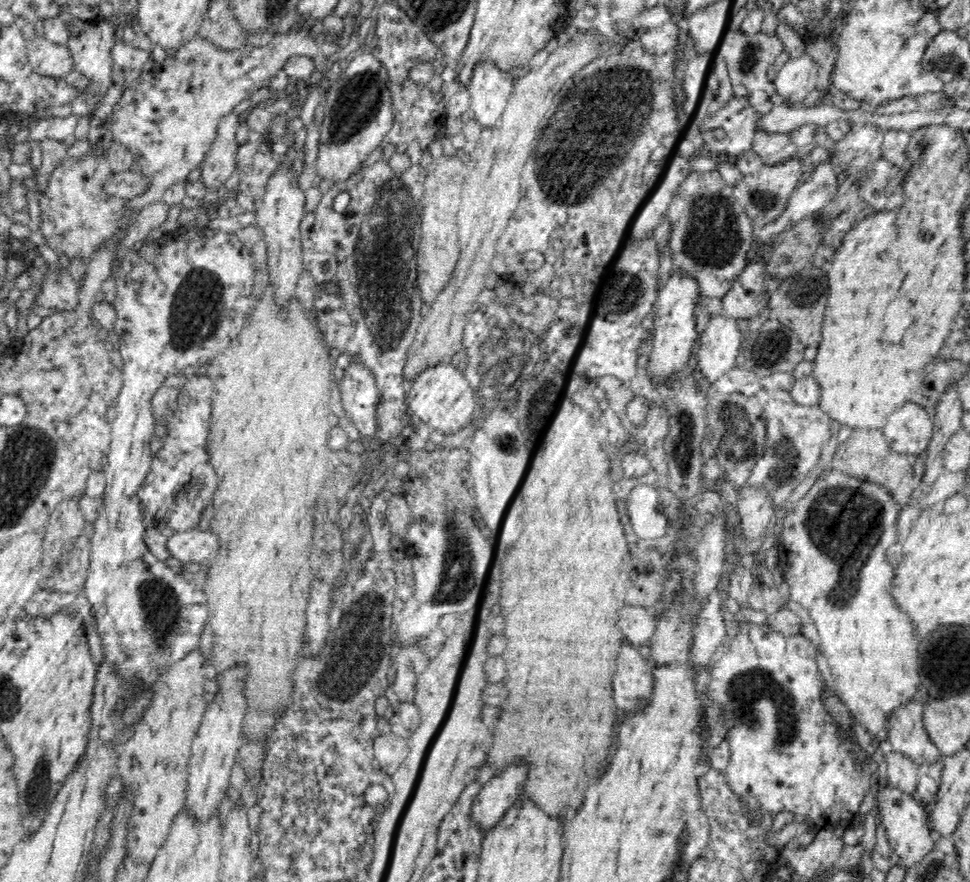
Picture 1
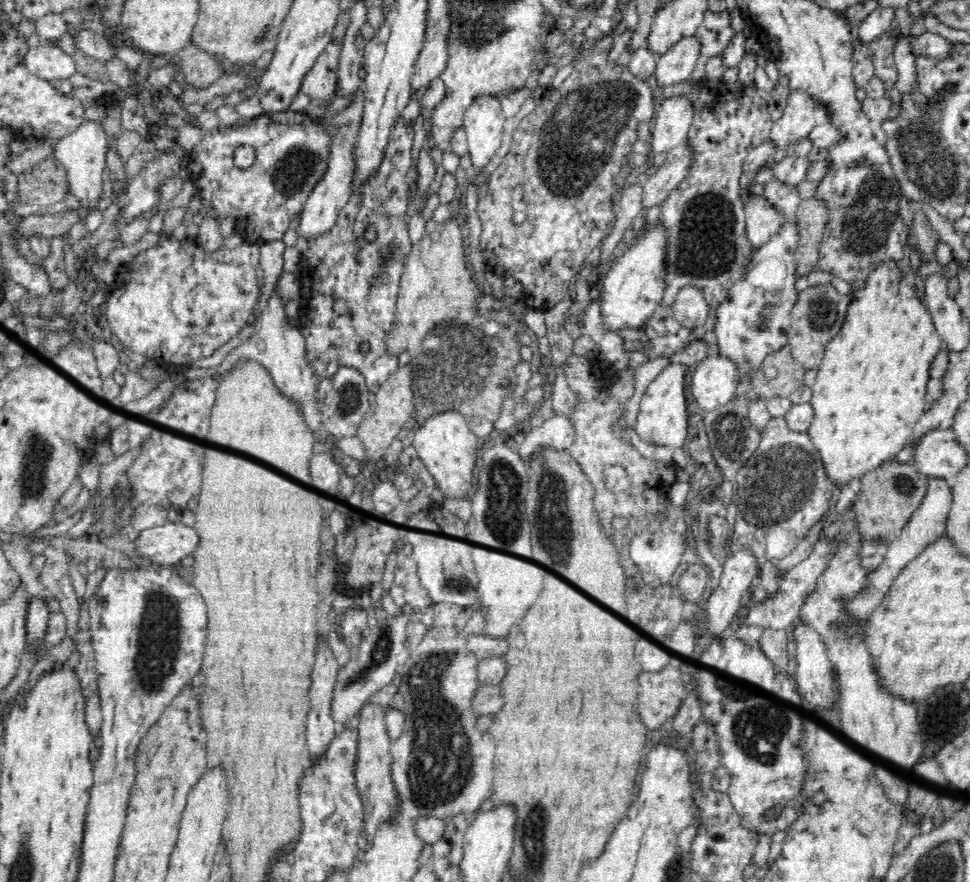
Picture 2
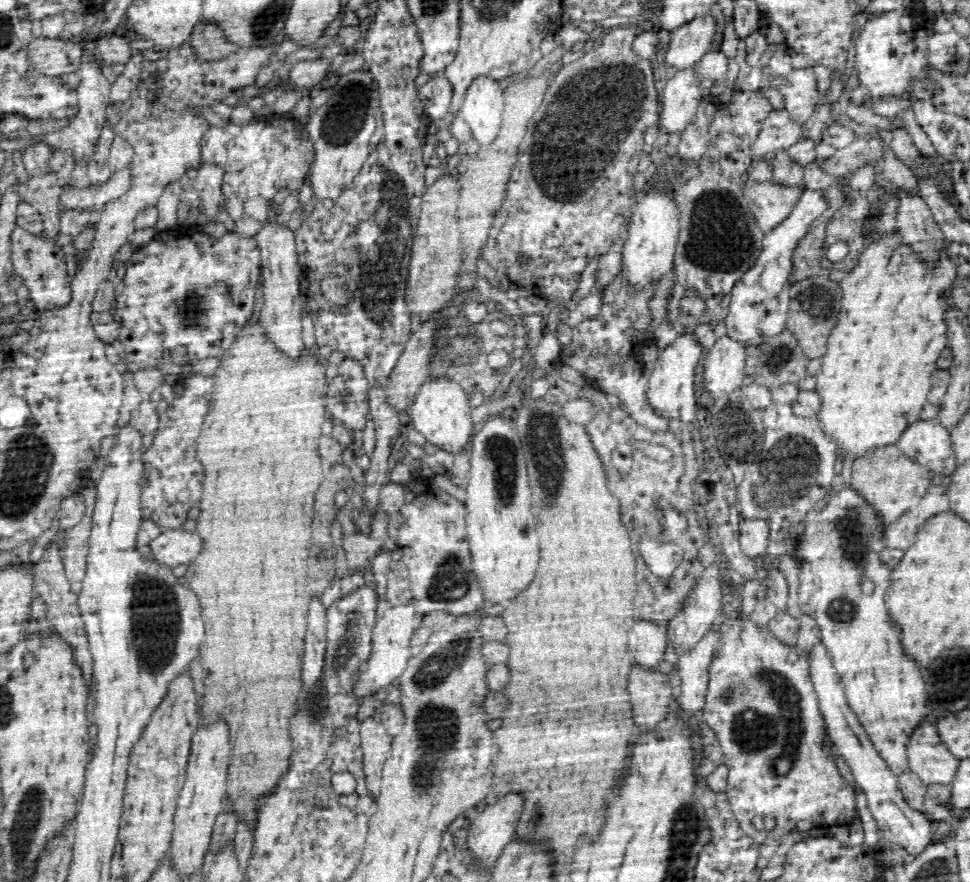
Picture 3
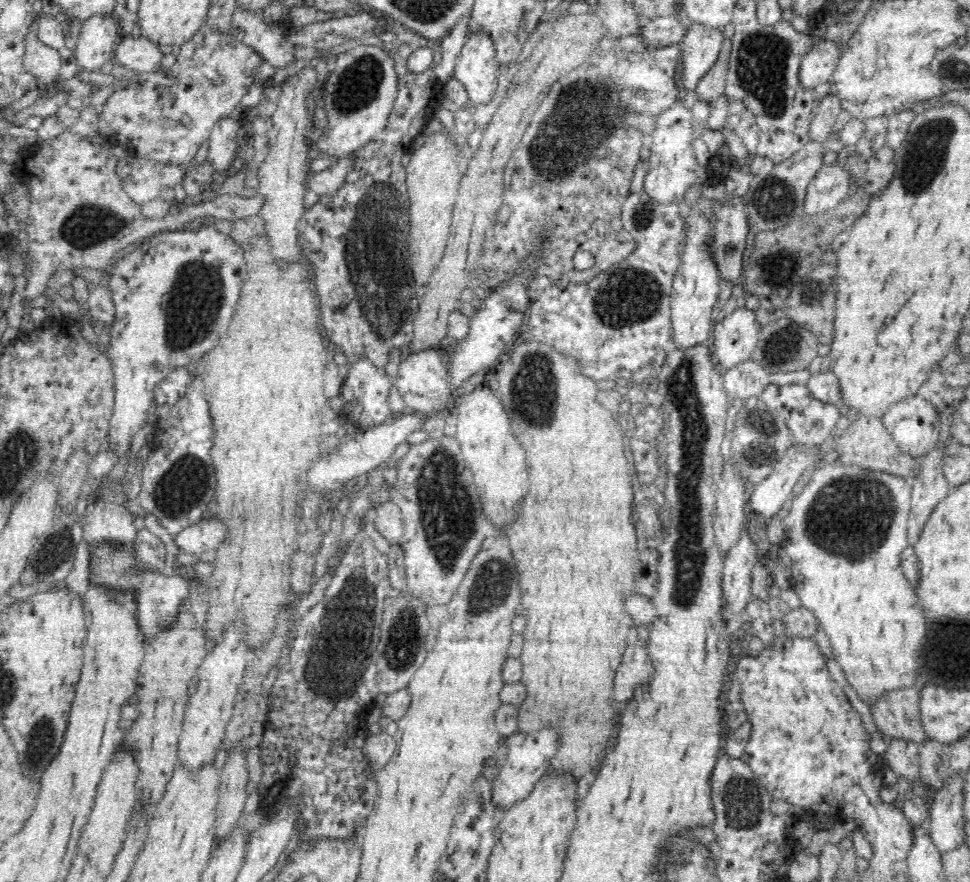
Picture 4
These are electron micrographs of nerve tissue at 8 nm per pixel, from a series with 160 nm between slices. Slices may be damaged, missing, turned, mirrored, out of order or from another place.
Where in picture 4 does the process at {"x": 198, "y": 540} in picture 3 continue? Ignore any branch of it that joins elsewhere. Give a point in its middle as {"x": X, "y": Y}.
{"x": 206, "y": 536}

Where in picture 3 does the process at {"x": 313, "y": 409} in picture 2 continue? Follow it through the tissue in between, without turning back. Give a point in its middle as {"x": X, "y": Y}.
{"x": 281, "y": 316}

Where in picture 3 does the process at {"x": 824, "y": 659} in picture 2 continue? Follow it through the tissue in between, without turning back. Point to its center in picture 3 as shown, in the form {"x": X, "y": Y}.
{"x": 910, "y": 828}

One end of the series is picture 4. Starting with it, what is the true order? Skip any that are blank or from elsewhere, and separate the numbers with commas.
4, 1, 3, 2

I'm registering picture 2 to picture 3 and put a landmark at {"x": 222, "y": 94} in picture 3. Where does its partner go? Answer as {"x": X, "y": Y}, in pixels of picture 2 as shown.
{"x": 220, "y": 99}

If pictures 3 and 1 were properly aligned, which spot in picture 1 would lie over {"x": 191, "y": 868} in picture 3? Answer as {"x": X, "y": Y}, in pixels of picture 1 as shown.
{"x": 201, "y": 872}

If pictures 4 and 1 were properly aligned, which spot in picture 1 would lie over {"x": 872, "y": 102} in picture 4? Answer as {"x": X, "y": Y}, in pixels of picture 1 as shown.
{"x": 864, "y": 99}

